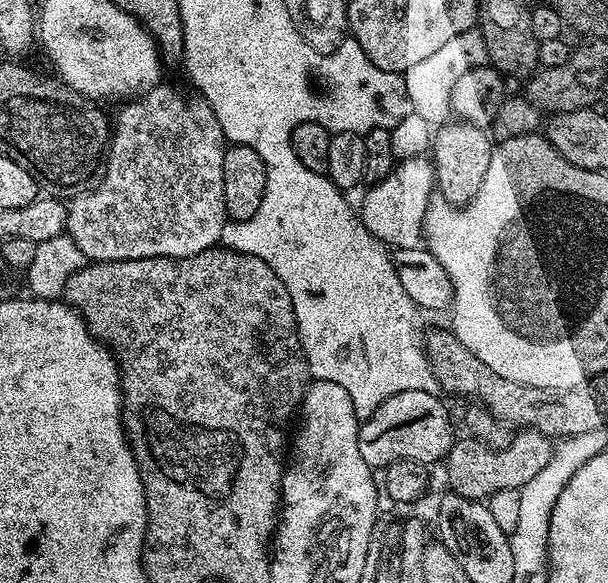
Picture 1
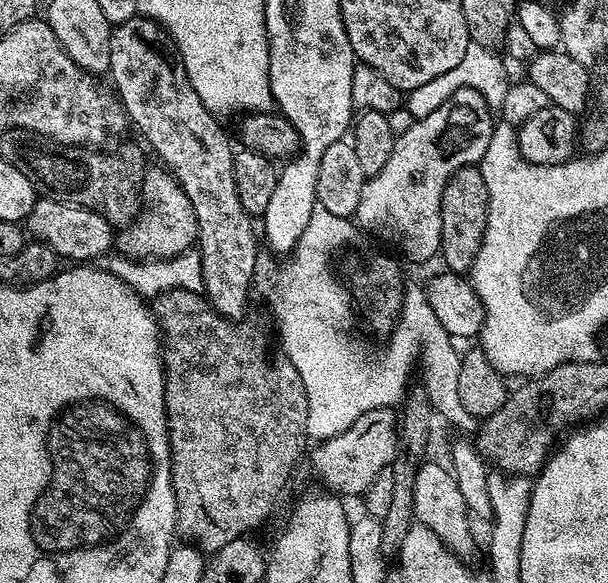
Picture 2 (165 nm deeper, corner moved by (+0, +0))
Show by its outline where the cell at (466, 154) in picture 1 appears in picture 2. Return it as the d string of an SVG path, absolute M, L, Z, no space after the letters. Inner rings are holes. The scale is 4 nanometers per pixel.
M479 167L460 168L442 194L442 238L439 255L447 271L464 274L471 269L488 225L488 191Z

